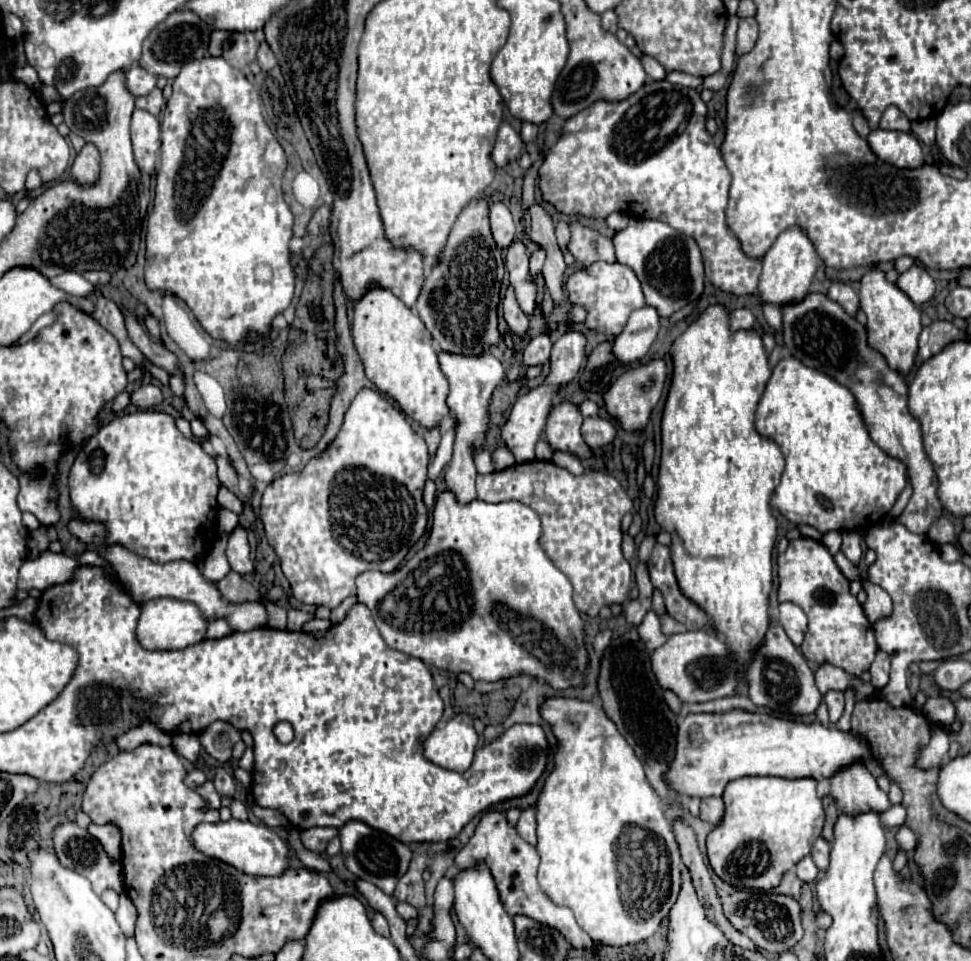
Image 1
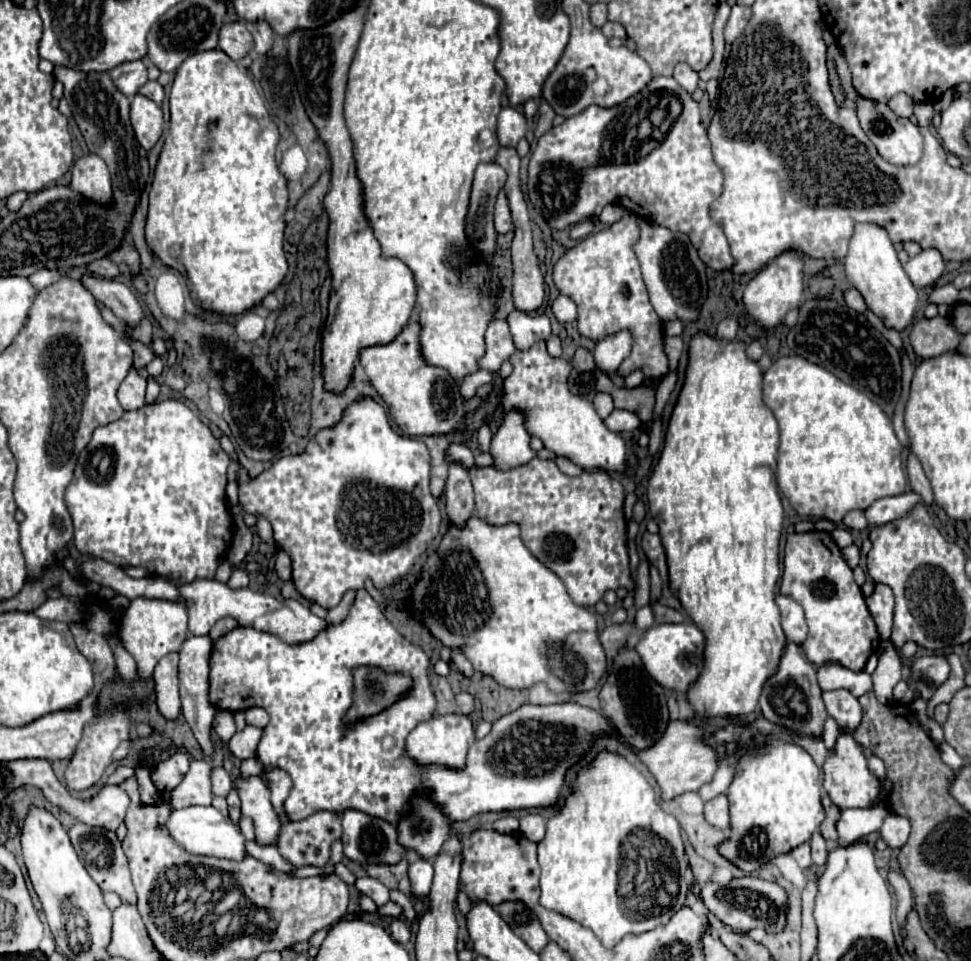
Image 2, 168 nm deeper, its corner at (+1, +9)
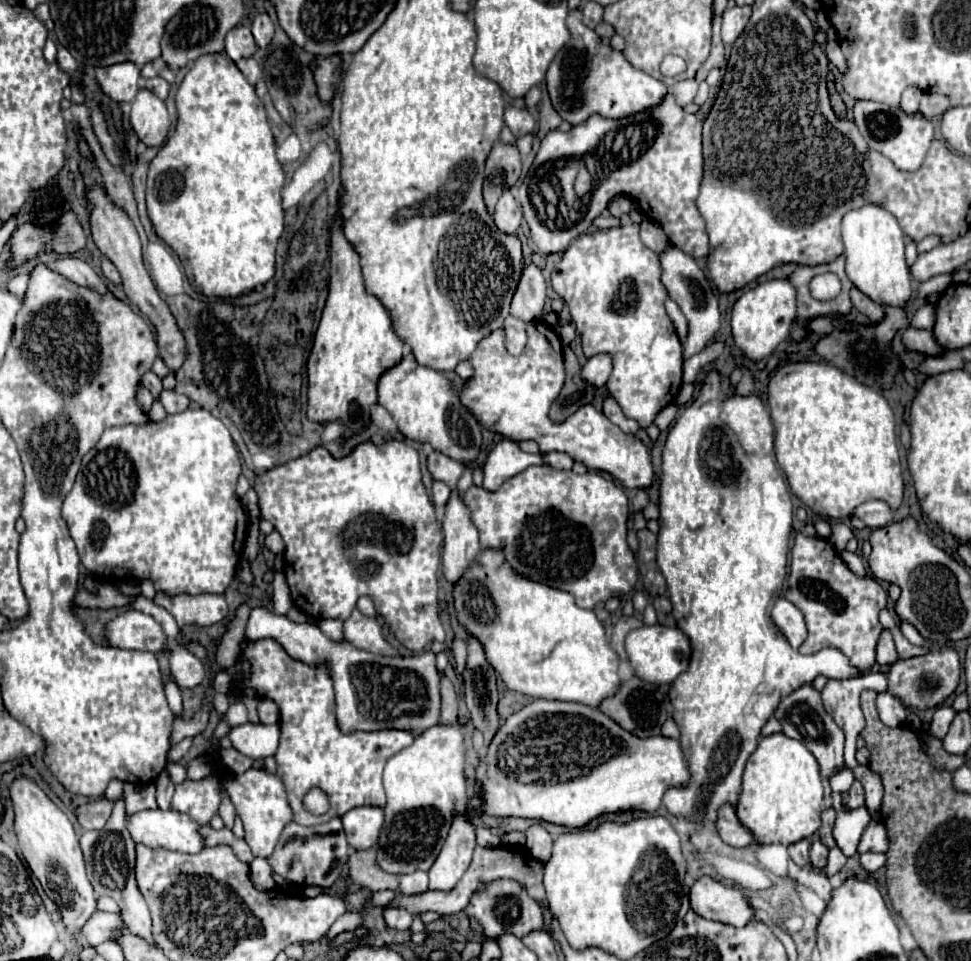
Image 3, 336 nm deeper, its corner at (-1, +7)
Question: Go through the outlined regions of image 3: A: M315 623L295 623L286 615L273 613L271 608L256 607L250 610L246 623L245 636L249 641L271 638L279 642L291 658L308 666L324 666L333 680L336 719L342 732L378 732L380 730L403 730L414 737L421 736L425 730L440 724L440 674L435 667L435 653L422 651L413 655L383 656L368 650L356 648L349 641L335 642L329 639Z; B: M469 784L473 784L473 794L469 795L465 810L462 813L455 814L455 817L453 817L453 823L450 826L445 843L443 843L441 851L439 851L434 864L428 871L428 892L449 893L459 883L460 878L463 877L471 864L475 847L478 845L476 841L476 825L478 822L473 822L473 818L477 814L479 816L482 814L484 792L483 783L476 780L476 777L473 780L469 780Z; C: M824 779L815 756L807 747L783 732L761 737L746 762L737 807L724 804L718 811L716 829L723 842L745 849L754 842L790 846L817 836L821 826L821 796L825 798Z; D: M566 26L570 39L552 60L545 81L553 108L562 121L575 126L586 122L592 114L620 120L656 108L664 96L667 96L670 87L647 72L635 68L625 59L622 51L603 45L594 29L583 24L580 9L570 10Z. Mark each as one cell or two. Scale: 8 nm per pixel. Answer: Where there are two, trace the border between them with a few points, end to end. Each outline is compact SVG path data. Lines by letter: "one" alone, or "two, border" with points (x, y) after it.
A: one
B: one
C: two, border (735, 807), (734, 812), (736, 816), (750, 831), (756, 841)
D: one

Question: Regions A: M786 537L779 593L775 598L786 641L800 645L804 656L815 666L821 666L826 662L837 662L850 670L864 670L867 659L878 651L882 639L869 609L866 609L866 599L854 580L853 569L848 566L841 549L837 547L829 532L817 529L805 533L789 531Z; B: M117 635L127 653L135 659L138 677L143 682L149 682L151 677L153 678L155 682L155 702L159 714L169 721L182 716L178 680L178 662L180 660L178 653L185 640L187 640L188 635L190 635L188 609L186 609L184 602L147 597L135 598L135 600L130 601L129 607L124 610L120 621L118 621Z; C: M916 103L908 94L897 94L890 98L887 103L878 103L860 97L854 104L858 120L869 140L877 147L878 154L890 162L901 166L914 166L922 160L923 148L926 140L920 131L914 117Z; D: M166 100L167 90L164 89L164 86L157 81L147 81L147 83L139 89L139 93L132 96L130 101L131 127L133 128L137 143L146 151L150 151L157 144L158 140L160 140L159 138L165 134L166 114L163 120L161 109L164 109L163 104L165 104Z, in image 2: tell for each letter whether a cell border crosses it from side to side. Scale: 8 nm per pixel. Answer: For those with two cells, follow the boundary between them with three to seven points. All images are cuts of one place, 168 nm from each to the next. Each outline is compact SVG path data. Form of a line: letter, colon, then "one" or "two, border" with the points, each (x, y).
A: two, border (779, 592), (792, 597), (804, 612), (807, 634), (800, 645)
B: two, border (178, 652), (171, 651), (167, 653), (154, 666), (152, 676)
C: two, border (887, 103), (888, 107), (896, 115), (912, 119)
D: two, border (139, 93), (151, 99), (162, 106)

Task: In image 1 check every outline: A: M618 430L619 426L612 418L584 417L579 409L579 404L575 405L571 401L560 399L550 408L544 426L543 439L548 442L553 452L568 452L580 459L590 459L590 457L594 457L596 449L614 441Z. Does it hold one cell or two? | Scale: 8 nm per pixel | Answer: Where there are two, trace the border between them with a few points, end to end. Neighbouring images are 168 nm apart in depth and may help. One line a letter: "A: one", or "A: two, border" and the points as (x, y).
A: two, border (585, 417), (580, 427), (580, 432), (585, 442), (594, 450)

